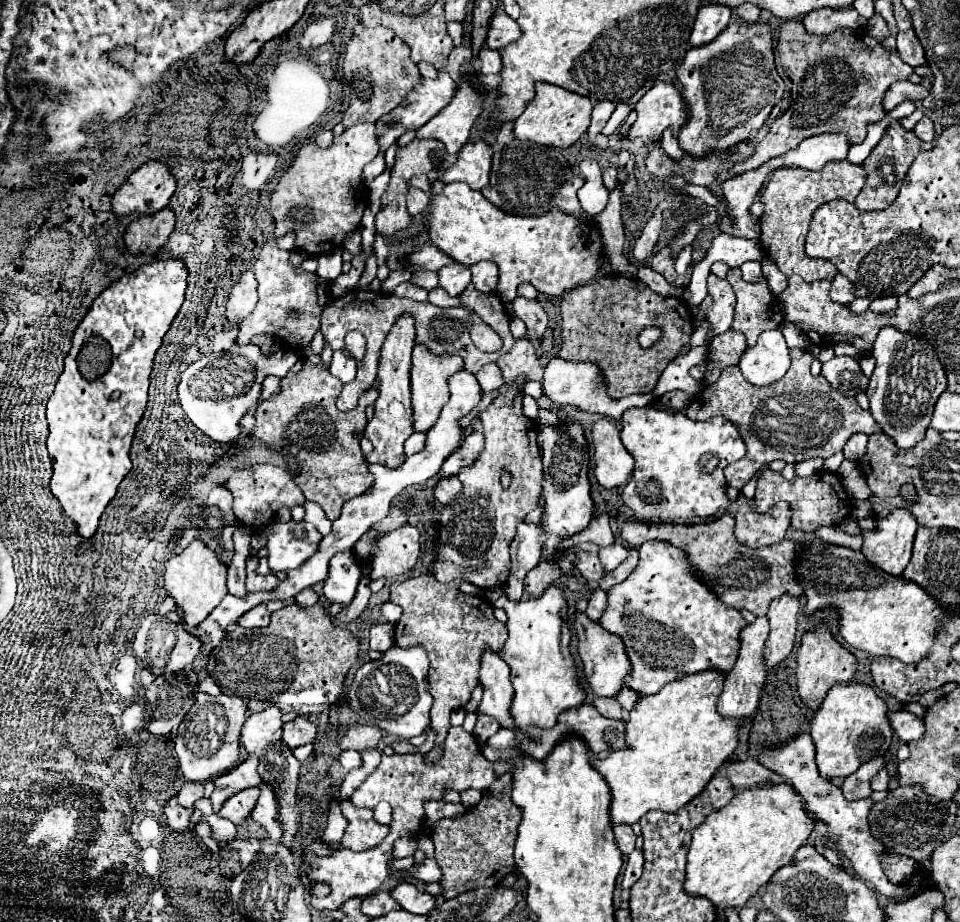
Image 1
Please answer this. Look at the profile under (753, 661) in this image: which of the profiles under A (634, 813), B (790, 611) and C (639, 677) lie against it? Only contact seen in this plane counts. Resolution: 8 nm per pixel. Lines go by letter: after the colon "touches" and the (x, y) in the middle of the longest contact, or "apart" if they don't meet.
A: touches (717, 702)
B: touches (765, 642)
C: touches (738, 649)

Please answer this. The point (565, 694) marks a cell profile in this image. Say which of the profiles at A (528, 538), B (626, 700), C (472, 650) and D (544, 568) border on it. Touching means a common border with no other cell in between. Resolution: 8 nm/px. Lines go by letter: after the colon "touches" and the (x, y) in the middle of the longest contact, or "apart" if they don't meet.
A: touches (510, 599)
B: apart
C: touches (505, 638)
D: touches (553, 580)

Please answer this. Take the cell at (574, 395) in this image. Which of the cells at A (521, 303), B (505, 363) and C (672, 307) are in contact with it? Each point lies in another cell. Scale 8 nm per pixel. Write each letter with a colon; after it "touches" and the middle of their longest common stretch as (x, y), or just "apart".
A: apart
B: touches (543, 373)
C: touches (600, 375)

